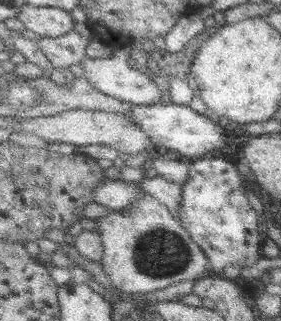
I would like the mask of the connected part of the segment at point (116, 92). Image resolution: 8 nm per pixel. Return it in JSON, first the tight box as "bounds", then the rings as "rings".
{"bounds":[82,47,172,106],"rings":[[[126,47],[114,53],[112,58],[86,58],[82,62],[84,74],[92,85],[99,88],[100,92],[108,94],[108,96],[122,100],[124,103],[132,105],[148,106],[148,104],[172,104],[170,94],[167,92],[163,98],[163,93],[156,86],[150,77],[143,74],[139,69],[133,68],[130,64],[130,48]]]}

